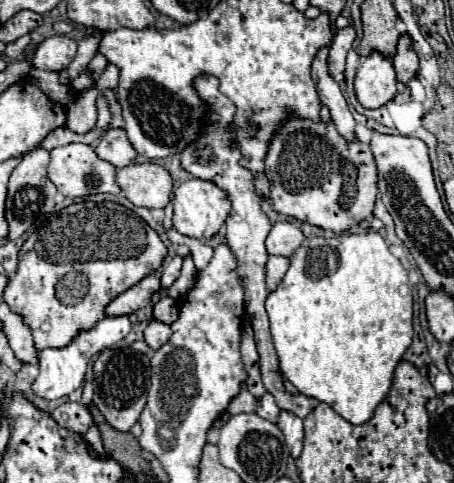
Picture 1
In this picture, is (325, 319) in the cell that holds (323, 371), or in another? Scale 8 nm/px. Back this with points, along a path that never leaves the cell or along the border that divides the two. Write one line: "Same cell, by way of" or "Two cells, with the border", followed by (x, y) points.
Same cell, by way of (323, 344)

